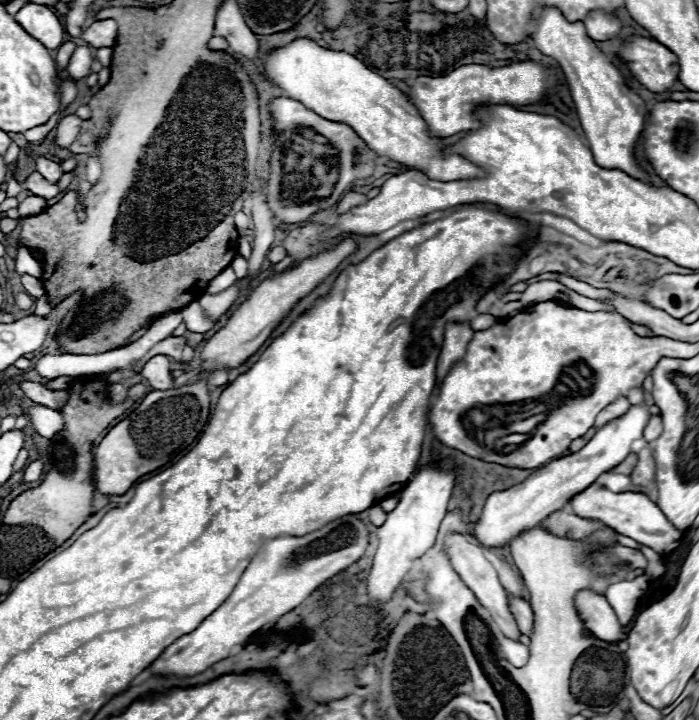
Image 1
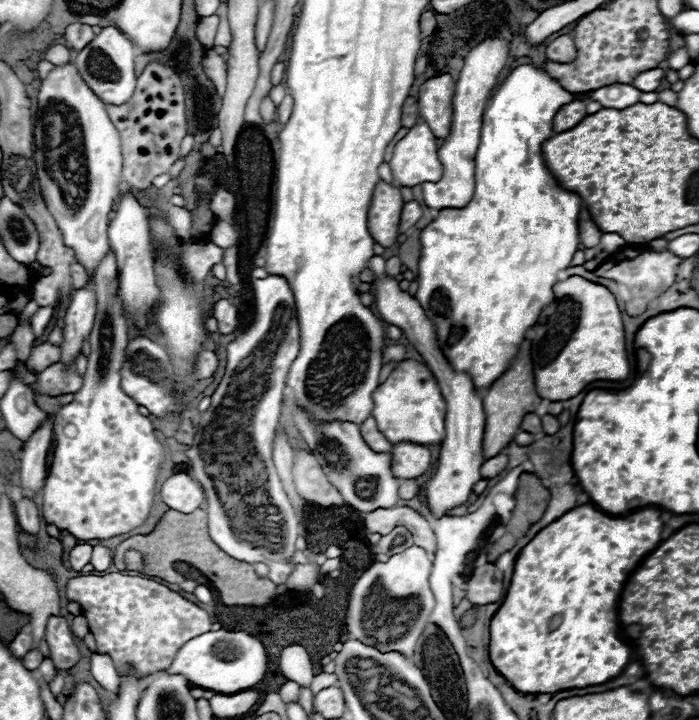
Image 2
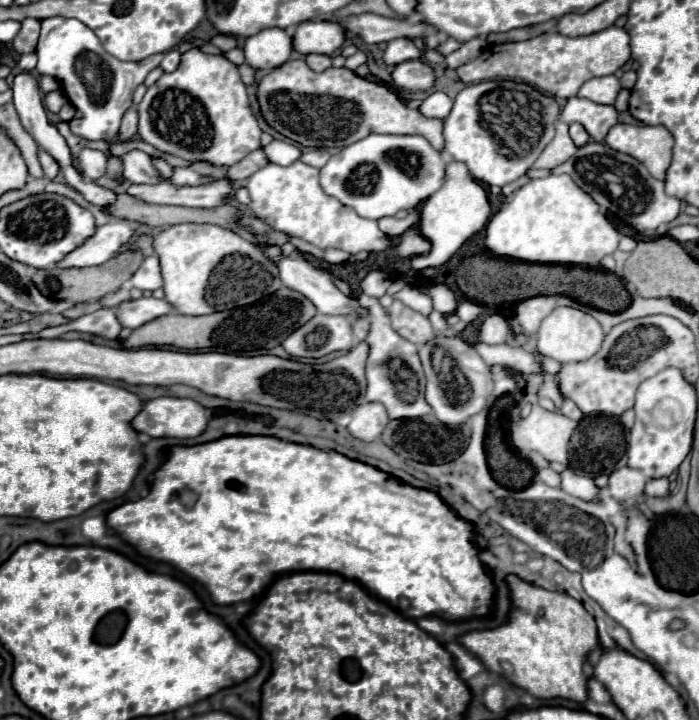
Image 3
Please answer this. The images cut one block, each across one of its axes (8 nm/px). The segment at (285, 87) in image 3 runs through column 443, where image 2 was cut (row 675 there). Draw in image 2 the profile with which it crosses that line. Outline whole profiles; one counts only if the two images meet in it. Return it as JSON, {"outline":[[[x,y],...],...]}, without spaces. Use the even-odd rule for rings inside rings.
{"outline":[[[116,572],[72,578],[66,584],[66,596],[82,606],[88,630],[96,638],[98,652],[108,654],[122,676],[128,670],[134,670],[138,678],[166,670],[184,642],[210,632],[212,626],[206,610],[188,602],[178,592],[168,590],[164,584],[142,576],[124,576]]]}

